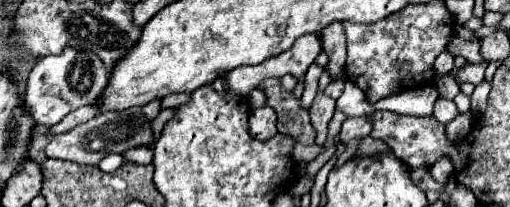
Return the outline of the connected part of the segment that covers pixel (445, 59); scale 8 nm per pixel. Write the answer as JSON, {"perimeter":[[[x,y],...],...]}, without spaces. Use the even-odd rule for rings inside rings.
{"perimeter":[[[443,50],[443,52],[437,56],[437,60],[435,60],[435,70],[437,70],[439,76],[449,74],[449,72],[453,70],[453,56],[451,56],[449,50]]]}

